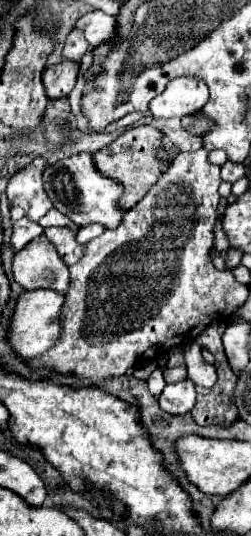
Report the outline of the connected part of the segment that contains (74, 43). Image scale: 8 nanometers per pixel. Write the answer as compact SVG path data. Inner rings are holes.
M73 29L67 39L65 39L65 47L63 47L63 57L65 59L73 59L73 61L79 61L85 51L89 49L89 43L85 41L85 35L81 29Z

